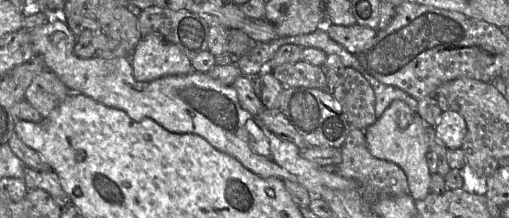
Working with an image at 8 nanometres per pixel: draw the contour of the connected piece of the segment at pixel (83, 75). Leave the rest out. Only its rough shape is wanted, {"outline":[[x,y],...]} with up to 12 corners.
{"outline":[[62,16],[31,29],[71,93],[198,136],[311,200],[356,180],[303,158],[207,73],[137,81],[130,60],[77,57]]}

